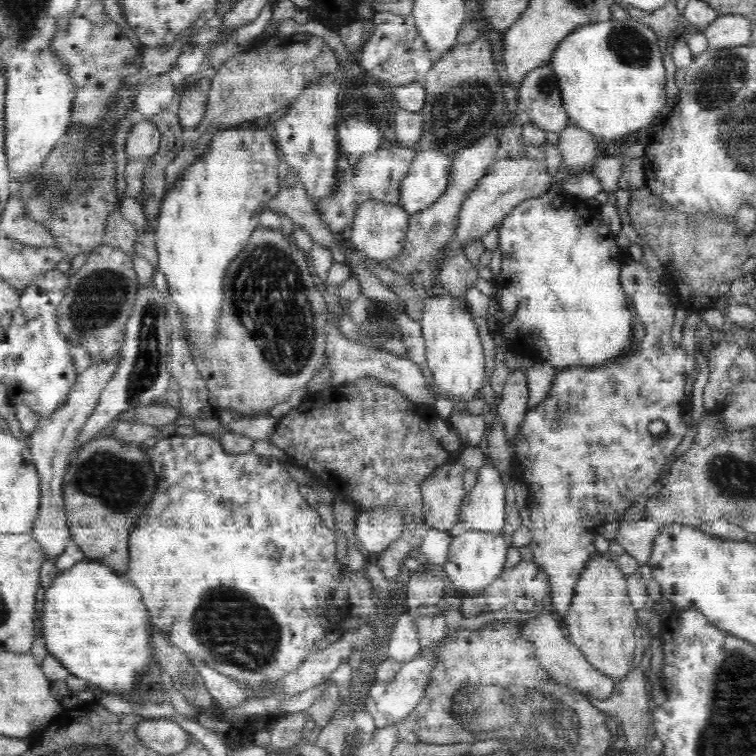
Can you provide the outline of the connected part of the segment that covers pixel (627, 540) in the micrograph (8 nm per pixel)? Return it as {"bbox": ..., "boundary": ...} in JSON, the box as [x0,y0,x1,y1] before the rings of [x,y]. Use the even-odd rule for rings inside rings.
{"bbox":[614,518,667,565],"boundary":[[[644,518],[635,524],[625,522],[614,539],[623,546],[625,552],[632,555],[640,565],[644,565],[649,562],[655,540],[664,527],[667,525],[663,522]]]}

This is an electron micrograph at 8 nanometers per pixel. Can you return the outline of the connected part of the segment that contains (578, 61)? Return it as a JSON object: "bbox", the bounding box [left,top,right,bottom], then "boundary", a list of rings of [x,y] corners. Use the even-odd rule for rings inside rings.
{"bbox":[550,15,666,148],"boundary":[[[629,15],[625,21],[610,18],[606,22],[578,27],[560,43],[550,57],[559,76],[564,108],[577,128],[588,132],[604,148],[632,134],[648,129],[666,106],[666,66],[662,61],[659,36],[654,28]]]}

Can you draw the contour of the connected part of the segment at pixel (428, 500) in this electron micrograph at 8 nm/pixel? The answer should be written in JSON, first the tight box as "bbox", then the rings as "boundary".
{"bbox":[420,460,466,532],"boundary":[[[455,460],[437,465],[428,476],[420,478],[422,520],[429,528],[453,532],[460,498],[464,496],[466,468]]]}

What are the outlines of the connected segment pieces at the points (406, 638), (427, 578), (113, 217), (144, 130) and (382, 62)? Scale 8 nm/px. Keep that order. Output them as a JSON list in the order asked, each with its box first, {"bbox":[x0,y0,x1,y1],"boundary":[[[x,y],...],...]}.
[{"bbox":[385,613,420,661],"boundary":[[[407,613],[402,614],[390,640],[385,643],[385,656],[399,661],[408,661],[420,651],[420,640],[415,620]]]},{"bbox":[407,568,444,614],"boundary":[[[432,568],[430,573],[412,573],[408,581],[407,605],[411,614],[422,606],[435,606],[444,595],[444,575],[440,569]]]},{"bbox":[103,208,138,253],"boundary":[[[120,208],[108,212],[103,234],[103,243],[123,248],[126,252],[135,253],[133,250],[138,229],[132,222],[128,222],[120,212]]]},{"bbox":[126,119,162,160],"boundary":[[[149,119],[137,120],[129,132],[126,153],[130,160],[144,160],[156,155],[162,142],[162,132]]]},{"bbox":[360,12,433,86],"boundary":[[[375,12],[372,15],[374,31],[365,40],[361,47],[360,63],[370,74],[377,76],[381,82],[391,86],[422,82],[433,67],[430,51],[424,41],[419,37],[415,25],[415,18],[407,14],[394,14],[392,12]]]}]

